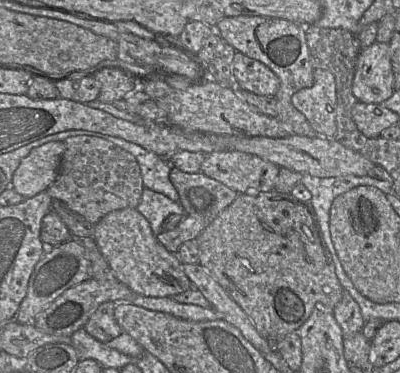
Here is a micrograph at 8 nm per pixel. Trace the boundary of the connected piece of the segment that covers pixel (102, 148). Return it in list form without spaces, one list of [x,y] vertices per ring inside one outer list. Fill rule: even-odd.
[[[79,135],[63,142],[65,151],[58,176],[46,190],[53,200],[65,202],[93,225],[112,211],[137,208],[144,186],[139,164],[132,154],[99,137]]]

